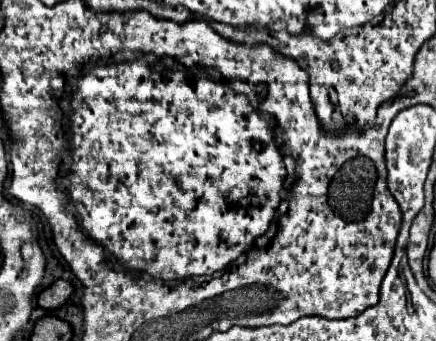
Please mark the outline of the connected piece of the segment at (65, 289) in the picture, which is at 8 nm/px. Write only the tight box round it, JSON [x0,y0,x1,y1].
[38,279,74,309]

